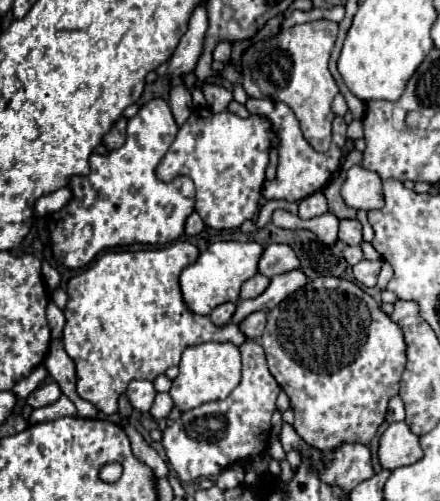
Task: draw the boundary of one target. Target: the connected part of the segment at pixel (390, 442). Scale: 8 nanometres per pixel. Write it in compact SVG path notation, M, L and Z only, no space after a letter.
M391 423L379 441L379 463L383 469L411 465L423 457L419 437L405 423Z

